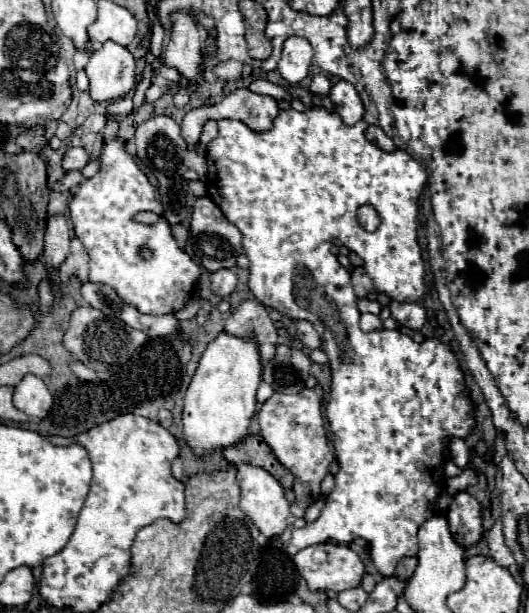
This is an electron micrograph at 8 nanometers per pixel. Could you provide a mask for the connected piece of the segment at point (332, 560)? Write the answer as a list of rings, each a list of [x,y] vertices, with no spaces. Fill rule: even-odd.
[[[333,542],[309,546],[297,552],[293,562],[311,590],[327,590],[339,594],[343,590],[361,586],[365,576],[365,562],[349,546],[339,546]],[[317,548],[327,554],[327,562],[319,564],[313,560],[313,552]]]

